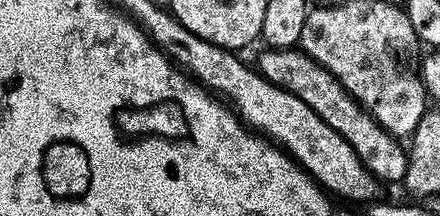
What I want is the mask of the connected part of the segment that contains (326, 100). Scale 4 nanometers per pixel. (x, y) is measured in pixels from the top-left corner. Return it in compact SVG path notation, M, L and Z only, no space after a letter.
M268 48L260 56L260 64L258 63L258 71L261 76L265 76L267 80L274 86L284 88L290 94L294 94L298 98L302 98L302 102L306 102L306 106L310 106L310 110L314 110L314 114L318 114L318 118L322 118L331 129L334 129L346 138L346 142L350 143L351 148L358 154L359 160L366 165L376 177L377 181L401 183L408 169L408 156L405 147L399 142L399 139L385 131L380 124L367 111L365 111L359 103L341 86L331 74L325 70L322 65L316 64L312 58L307 56L305 52L296 48Z

